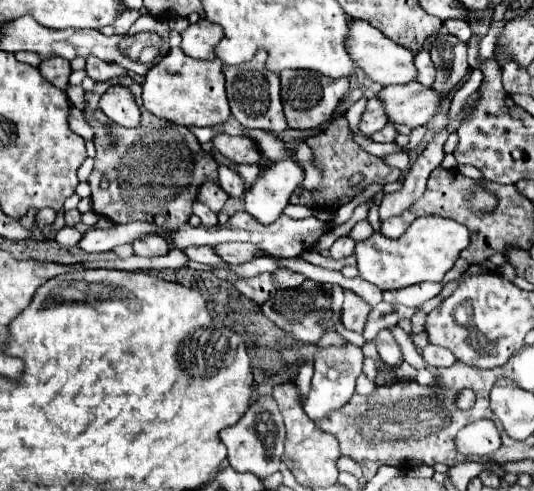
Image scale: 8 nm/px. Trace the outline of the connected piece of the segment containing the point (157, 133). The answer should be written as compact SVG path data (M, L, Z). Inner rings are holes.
M111 80L99 82L93 92L85 94L87 98L85 118L95 128L95 134L103 140L103 144L95 144L97 146L95 168L89 176L93 212L111 218L115 224L129 224L133 220L153 220L153 224L161 224L161 228L169 228L169 232L173 232L181 228L181 224L187 224L191 216L191 202L193 198L197 198L199 186L205 180L211 178L217 180L217 164L209 154L201 150L201 144L189 132L189 128L161 120L147 112L141 104L139 108L143 120L135 130L113 124L99 108L99 100L111 84L113 84ZM107 140L117 140L119 152L107 152L109 150ZM97 176L107 176L111 186L107 190L95 186Z

